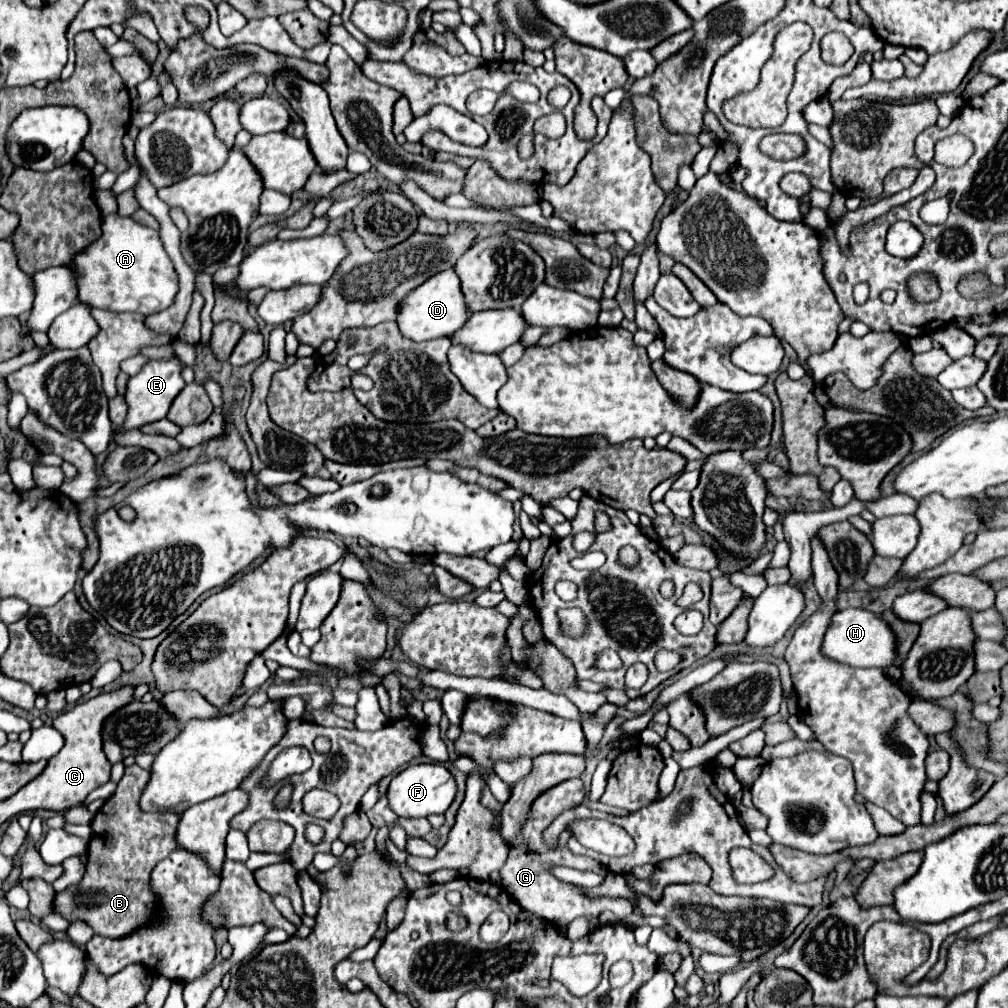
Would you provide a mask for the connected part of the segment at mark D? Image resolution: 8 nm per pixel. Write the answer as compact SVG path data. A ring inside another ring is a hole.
M444 270L428 278L420 288L416 288L416 292L410 292L410 296L400 306L398 326L400 332L404 332L404 336L408 336L410 340L426 342L440 336L452 336L458 328L466 324L470 314L472 312L468 310L468 304L460 288L460 278L456 276L454 270Z

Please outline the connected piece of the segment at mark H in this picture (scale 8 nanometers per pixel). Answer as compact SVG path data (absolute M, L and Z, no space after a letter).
M846 608L832 616L832 624L824 636L824 654L854 668L890 668L898 656L898 644L892 628L880 616L862 608Z

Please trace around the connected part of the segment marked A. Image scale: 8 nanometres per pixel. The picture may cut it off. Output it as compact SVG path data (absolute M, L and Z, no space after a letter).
M118 212L104 218L100 240L80 252L72 266L78 272L78 300L94 308L148 316L170 308L178 294L178 274L162 246L158 230L118 216Z

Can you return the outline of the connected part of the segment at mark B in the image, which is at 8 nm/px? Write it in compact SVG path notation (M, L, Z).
M138 764L126 768L114 796L104 802L92 820L92 840L88 846L84 880L60 892L54 902L54 912L60 912L70 922L84 920L96 934L106 938L130 936L158 918L158 896L150 888L150 874L156 862L178 848L176 828L180 814L144 812L138 804L148 780L150 772L142 770Z

